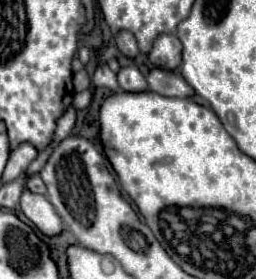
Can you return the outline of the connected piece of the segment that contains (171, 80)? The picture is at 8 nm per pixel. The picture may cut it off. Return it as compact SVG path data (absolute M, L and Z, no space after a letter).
M151 69L147 75L149 89L159 95L167 97L189 97L193 95L193 89L187 85L187 81L173 71L163 71L163 69Z

